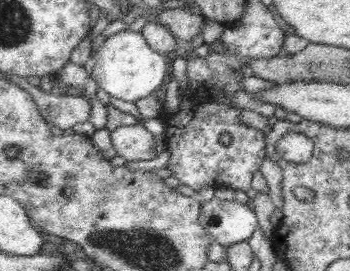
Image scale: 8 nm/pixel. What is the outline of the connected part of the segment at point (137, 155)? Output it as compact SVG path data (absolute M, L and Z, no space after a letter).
M119 125L110 135L117 154L127 162L149 161L158 156L155 152L155 136L143 125Z

